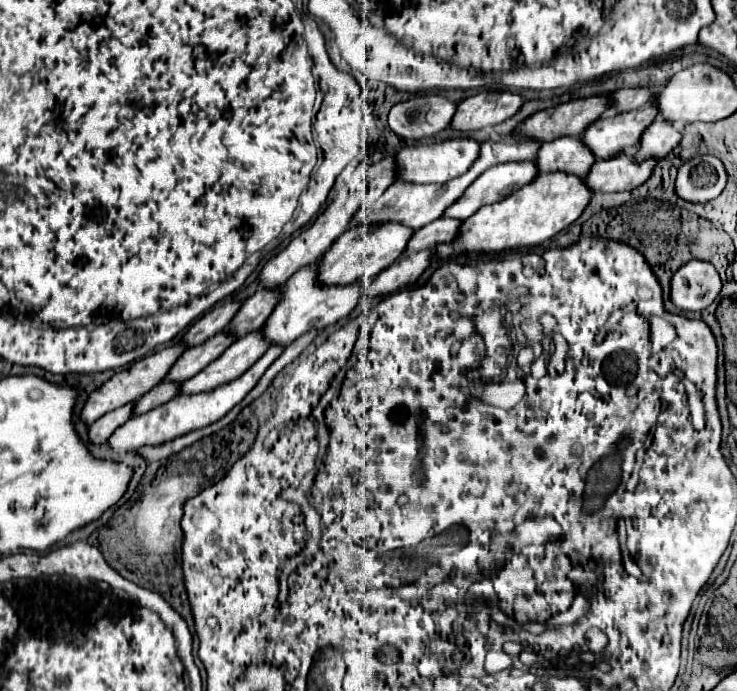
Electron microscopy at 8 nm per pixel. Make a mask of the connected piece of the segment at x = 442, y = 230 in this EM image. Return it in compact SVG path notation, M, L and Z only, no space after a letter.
M439 218L437 222L423 226L409 240L405 254L413 254L413 252L419 252L433 244L447 244L447 242L455 240L461 224L463 224L463 220L457 220L457 218Z

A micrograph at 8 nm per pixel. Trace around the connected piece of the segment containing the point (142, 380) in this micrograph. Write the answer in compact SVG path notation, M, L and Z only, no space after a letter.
M177 342L177 344L173 344L173 346L167 346L167 348L163 348L163 350L155 352L155 354L149 354L149 356L137 360L137 362L135 362L133 366L129 366L127 370L115 374L109 382L105 382L105 386L101 386L99 390L95 390L95 392L89 396L87 404L85 404L83 410L81 410L81 418L83 418L87 424L93 424L93 422L95 422L97 418L101 418L103 414L107 414L107 412L111 412L111 410L115 410L115 408L119 408L119 406L123 406L123 404L127 404L127 402L135 402L137 398L141 398L143 394L147 394L153 386L157 386L159 382L163 382L163 378L165 378L165 376L169 374L169 370L171 370L171 366L177 362L177 358L179 358L185 350L187 350L187 346L185 346L183 342Z

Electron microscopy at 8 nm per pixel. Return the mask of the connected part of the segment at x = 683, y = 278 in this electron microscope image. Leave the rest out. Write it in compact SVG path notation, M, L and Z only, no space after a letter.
M689 260L671 278L671 300L681 310L705 310L719 296L719 292L719 272L705 260Z

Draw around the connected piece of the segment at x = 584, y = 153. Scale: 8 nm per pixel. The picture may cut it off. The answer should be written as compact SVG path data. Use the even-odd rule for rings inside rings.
M557 138L553 142L545 142L537 154L539 172L563 170L585 178L593 162L593 152L585 142L581 142L581 138Z

